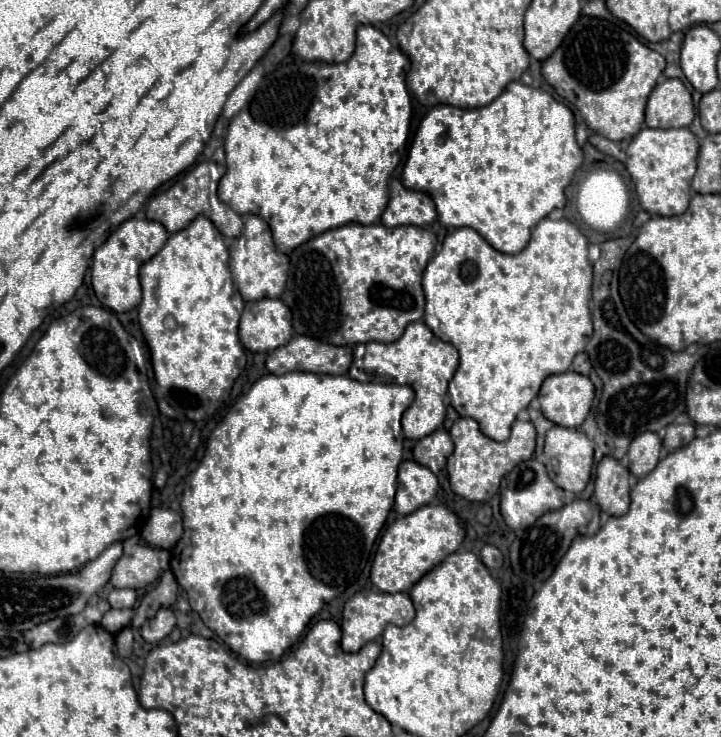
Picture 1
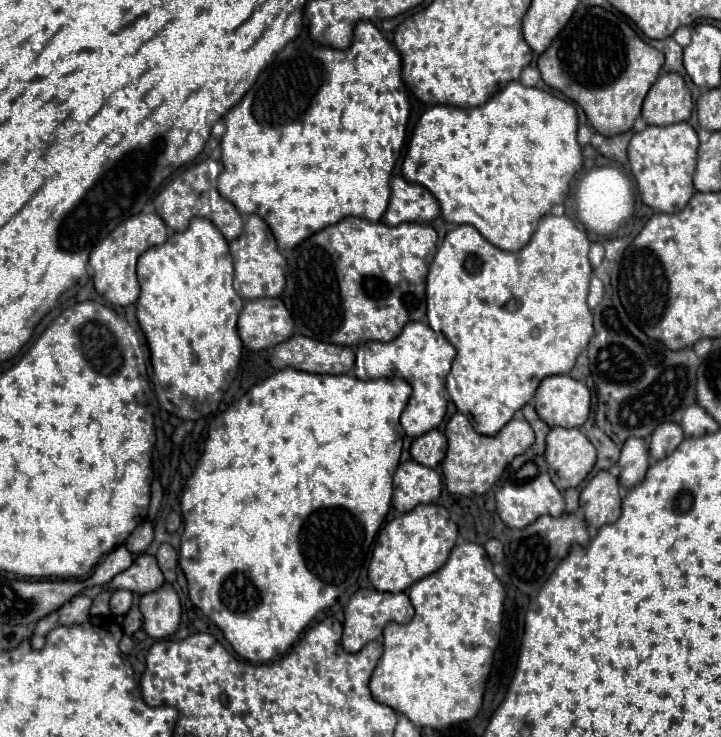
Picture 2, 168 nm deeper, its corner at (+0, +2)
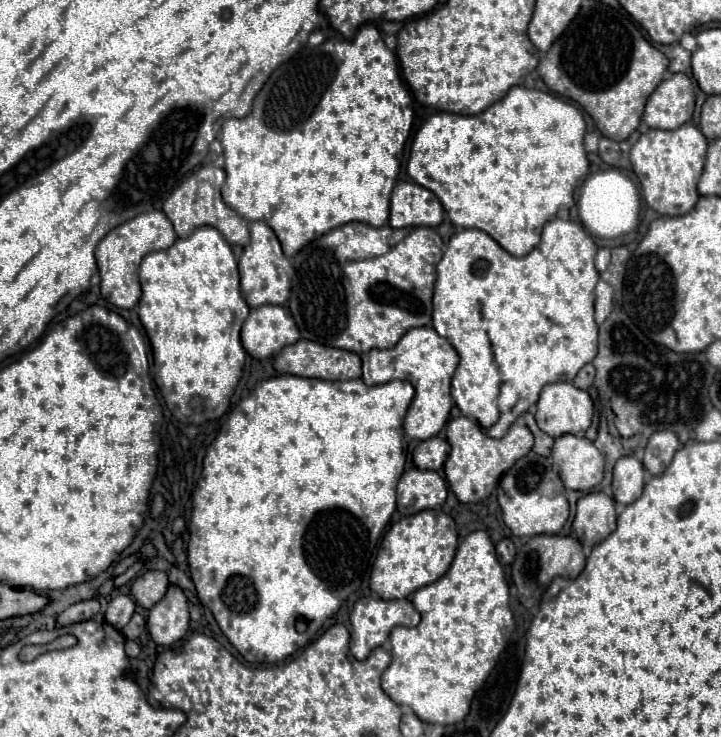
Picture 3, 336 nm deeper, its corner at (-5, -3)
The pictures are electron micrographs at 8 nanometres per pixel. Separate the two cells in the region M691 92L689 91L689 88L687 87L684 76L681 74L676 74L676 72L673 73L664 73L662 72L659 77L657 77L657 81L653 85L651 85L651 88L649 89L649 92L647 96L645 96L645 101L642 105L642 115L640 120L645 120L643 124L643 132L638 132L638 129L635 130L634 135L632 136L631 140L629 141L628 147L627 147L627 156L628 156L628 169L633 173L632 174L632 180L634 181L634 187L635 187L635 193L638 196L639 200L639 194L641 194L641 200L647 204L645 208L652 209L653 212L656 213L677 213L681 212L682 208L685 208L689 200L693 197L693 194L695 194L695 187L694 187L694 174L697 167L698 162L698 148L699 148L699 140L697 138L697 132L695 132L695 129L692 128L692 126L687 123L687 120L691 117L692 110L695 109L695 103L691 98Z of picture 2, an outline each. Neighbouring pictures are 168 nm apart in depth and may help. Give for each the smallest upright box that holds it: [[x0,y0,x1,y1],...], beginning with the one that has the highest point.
[[640,72,695,126],[627,121,699,213]]

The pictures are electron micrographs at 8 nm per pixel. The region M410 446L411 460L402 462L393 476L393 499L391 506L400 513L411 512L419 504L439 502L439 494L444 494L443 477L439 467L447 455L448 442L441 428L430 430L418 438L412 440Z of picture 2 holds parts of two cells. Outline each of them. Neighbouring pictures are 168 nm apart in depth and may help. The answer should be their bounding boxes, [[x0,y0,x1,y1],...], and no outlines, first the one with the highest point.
[[410,428,448,470],[391,459,444,513]]

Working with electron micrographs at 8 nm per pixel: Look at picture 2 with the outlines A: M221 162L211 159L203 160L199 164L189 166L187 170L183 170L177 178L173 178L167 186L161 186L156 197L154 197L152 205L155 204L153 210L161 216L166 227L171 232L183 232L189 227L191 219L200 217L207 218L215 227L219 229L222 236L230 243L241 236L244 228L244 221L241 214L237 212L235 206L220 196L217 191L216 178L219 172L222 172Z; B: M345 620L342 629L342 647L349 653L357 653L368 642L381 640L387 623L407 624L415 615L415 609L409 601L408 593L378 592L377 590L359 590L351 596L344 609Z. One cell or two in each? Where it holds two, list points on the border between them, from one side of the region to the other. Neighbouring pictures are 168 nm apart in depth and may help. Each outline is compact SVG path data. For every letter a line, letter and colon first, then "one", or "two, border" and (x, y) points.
A: one
B: one

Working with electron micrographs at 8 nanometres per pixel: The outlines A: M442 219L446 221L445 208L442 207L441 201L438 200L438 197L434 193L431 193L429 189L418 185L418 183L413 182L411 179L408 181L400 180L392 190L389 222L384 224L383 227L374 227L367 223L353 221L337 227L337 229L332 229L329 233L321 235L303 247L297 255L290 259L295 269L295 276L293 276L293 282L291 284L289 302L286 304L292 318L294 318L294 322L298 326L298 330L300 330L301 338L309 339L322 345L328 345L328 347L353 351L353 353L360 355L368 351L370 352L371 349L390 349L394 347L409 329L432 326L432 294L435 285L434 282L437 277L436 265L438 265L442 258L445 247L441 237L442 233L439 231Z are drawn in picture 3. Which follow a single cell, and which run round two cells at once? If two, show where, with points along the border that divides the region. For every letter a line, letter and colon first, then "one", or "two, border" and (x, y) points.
A: two, border (387, 223), (393, 227), (422, 225), (438, 229)

